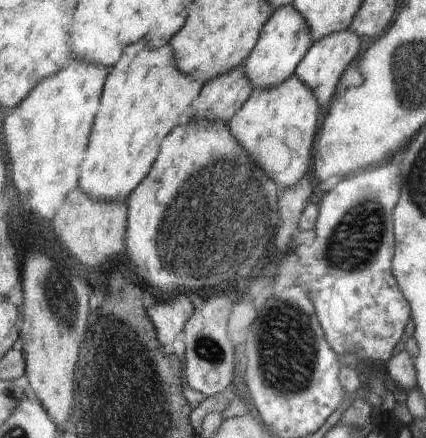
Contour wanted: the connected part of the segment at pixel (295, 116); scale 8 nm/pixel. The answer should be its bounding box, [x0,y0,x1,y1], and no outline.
[228,74,319,190]

